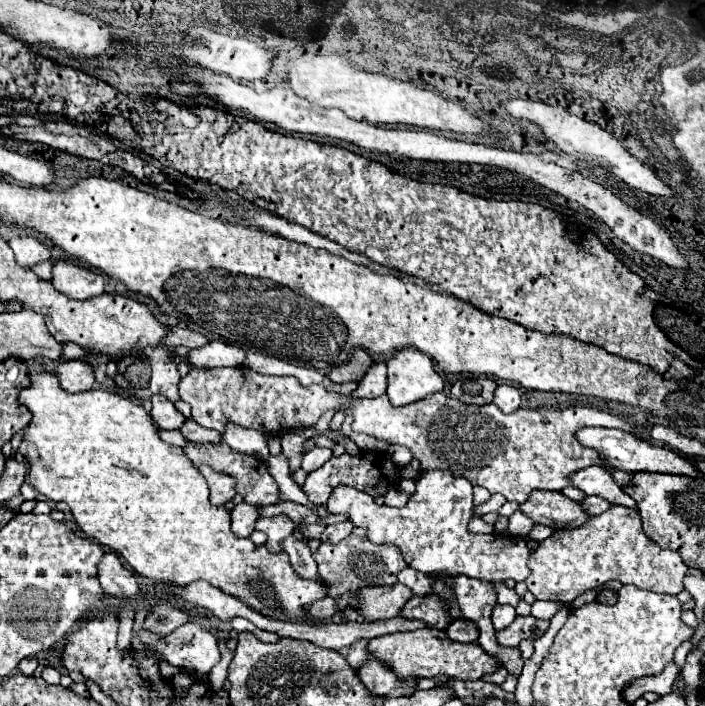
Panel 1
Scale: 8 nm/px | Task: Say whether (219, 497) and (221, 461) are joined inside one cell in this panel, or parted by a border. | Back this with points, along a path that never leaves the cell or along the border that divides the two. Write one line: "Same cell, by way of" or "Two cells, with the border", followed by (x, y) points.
Two cells, with the border (199, 469), (201, 466), (207, 465), (210, 466), (213, 470), (216, 470), (217, 472), (231, 475), (236, 482), (236, 493)

